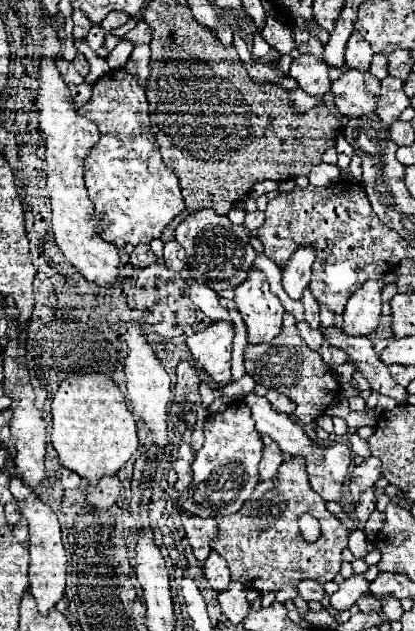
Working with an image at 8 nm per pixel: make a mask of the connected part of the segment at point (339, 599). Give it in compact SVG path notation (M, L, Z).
M353 574L338 586L338 592L330 596L330 606L336 610L350 610L362 594L368 594L368 581L362 574Z

